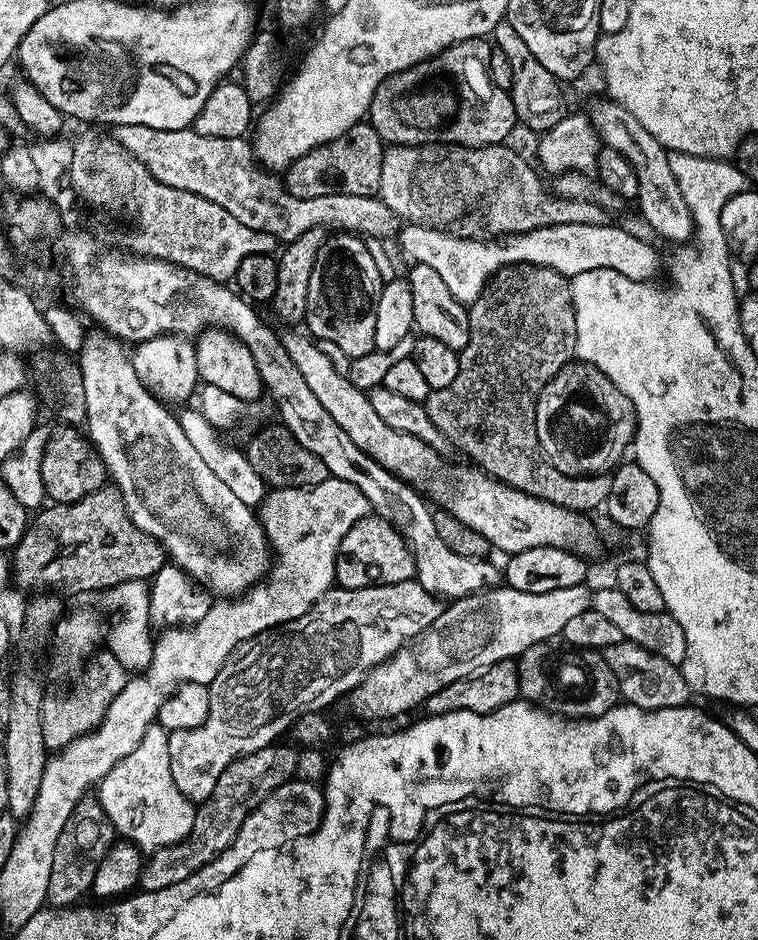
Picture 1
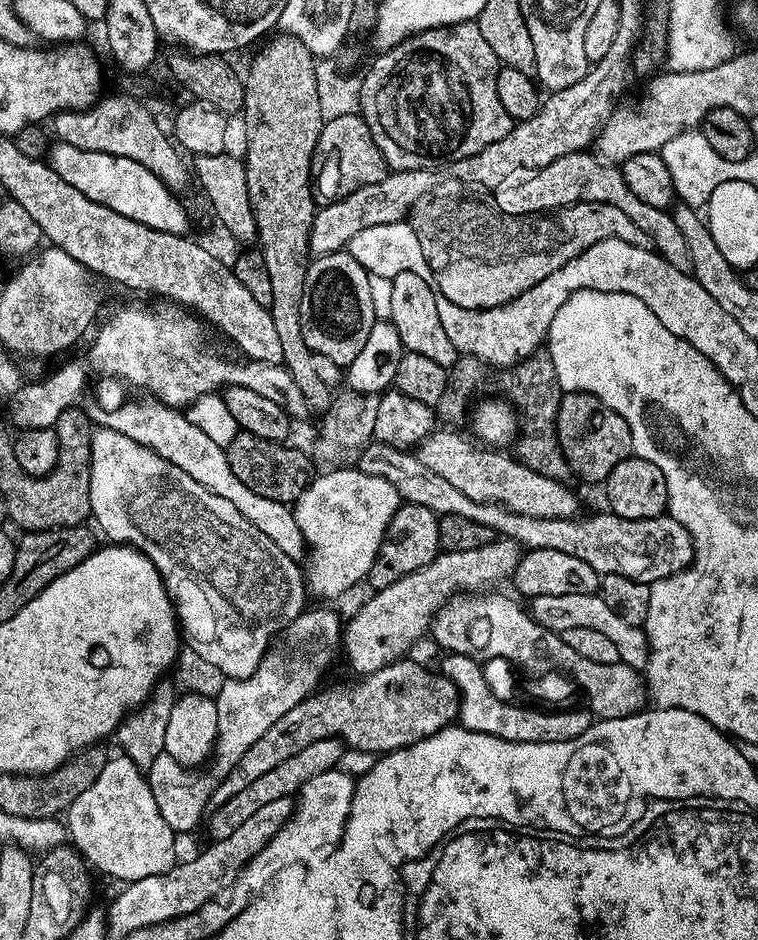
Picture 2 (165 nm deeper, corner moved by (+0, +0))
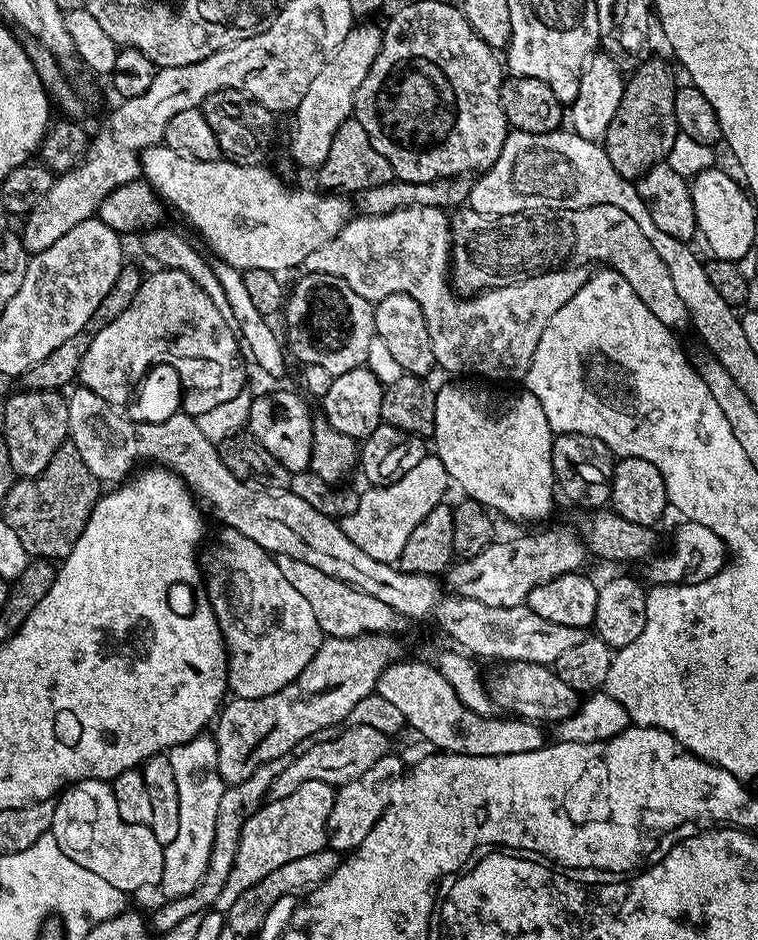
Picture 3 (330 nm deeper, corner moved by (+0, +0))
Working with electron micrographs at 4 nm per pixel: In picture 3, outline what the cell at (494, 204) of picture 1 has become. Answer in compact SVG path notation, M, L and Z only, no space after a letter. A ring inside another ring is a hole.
M603 204L602 206L586 206L582 210L551 210L539 214L521 214L508 218L493 218L490 214L478 214L474 209L465 207L451 213L452 226L452 258L450 261L450 284L460 292L476 292L483 294L493 288L501 288L507 284L516 284L527 276L537 276L540 272L555 272L565 266L584 266L587 260L613 260L614 271L622 274L630 286L634 286L634 294L646 302L646 310L658 318L666 327L679 329L680 323L689 319L686 306L682 306L682 298L674 290L674 281L670 279L670 270L666 270L666 262L658 258L658 250L650 246L650 238L642 234L642 226L626 214L626 210L618 210L618 206Z

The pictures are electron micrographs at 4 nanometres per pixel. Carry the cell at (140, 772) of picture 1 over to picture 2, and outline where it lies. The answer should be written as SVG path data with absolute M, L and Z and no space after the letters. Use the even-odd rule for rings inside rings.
M125 754L117 755L118 756L113 755L111 759L109 759L107 766L102 770L102 774L98 774L98 779L94 781L94 786L88 787L78 798L74 798L74 802L70 805L66 813L67 835L70 837L71 843L75 846L76 850L80 852L97 873L99 873L98 871L105 872L106 875L113 876L114 879L120 880L119 882L131 882L138 878L150 878L154 874L169 872L178 862L178 856L176 856L177 833L172 831L172 825L166 822L166 818L162 818L162 810L158 808L156 793L151 785L148 784L147 775L145 775L142 769L128 756Z

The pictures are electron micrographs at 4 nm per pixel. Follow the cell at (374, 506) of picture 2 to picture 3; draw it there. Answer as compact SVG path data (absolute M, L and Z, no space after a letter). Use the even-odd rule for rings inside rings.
M425 454L422 462L414 466L404 476L385 483L380 488L372 488L360 496L356 509L342 520L342 527L350 542L358 546L358 550L366 550L370 558L378 562L396 564L402 554L402 546L406 546L406 538L414 534L414 526L418 526L445 499L450 477L446 466L435 454Z

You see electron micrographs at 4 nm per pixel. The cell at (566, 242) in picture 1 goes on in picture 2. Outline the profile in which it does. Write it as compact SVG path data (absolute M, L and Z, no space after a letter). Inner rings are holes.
M606 238L602 242L594 242L590 250L582 250L578 258L570 258L562 270L554 270L554 274L542 278L542 282L508 304L475 312L460 308L457 304L441 302L438 314L442 318L442 328L454 342L460 356L473 356L493 369L507 370L537 355L539 348L536 347L545 343L550 322L554 322L554 314L558 314L564 303L582 290L625 292L634 296L636 288L652 288L652 284L660 284L660 280L664 280L656 292L644 292L642 302L650 306L658 322L664 320L664 316L668 316L668 320L692 320L692 312L688 312L688 292L684 292L684 288L688 288L688 284L684 284L687 274L670 266L670 262L666 262L666 258L652 248L630 246L630 242ZM640 272L648 272L648 276L640 276ZM668 276L680 276L680 284L668 284ZM640 280L648 280L648 284L640 284ZM672 292L676 292L676 296L672 296ZM672 300L680 300L684 308L668 308Z

